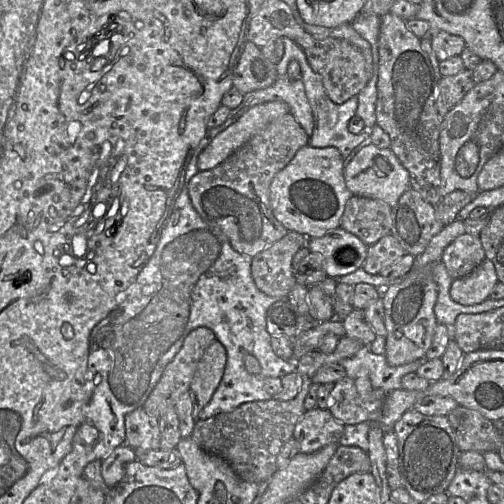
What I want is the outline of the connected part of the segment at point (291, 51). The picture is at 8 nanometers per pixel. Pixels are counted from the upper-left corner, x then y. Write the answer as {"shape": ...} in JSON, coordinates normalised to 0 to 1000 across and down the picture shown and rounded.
{"shape":[[[573,75],[560,77],[565,91],[565,103],[558,121],[548,127],[550,145],[554,151],[569,149],[571,127],[579,119],[589,121],[595,129],[599,161],[605,171],[605,185],[623,234],[623,258],[619,270],[615,272],[613,288],[623,294],[669,294],[681,315],[690,313],[702,294],[706,294],[712,286],[734,278],[736,256],[724,252],[724,256],[712,266],[700,266],[690,258],[692,238],[706,228],[710,192],[702,190],[681,206],[665,206],[657,200],[641,173],[639,153],[619,139],[599,95]]]}

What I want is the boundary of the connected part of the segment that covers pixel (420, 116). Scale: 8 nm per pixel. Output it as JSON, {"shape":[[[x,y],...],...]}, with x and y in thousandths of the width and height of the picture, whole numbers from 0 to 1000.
{"shape":[[[776,24],[754,36],[750,103],[746,248],[772,268],[772,294],[812,341],[813,371],[827,379],[839,397],[863,409],[877,393],[873,387],[875,306],[871,266],[879,232],[869,226],[865,214],[869,165],[859,149],[857,131],[847,107],[833,91],[833,77],[808,56],[804,40]]]}

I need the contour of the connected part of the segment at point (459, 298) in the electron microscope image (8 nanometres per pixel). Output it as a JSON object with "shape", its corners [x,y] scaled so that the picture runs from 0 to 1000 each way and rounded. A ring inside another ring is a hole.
{"shape":[[[962,514],[931,546],[901,554],[891,583],[899,597],[915,605],[946,605],[970,593],[988,560],[978,522]]]}

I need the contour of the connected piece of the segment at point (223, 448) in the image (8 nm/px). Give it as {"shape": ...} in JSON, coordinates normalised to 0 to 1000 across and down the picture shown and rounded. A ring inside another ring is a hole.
{"shape":[[[683,667],[675,669],[667,692],[657,702],[643,702],[633,694],[613,698],[593,714],[585,714],[587,738],[599,748],[599,766],[581,792],[560,796],[540,790],[536,794],[490,798],[458,817],[435,819],[411,831],[389,831],[379,867],[407,897],[437,905],[448,913],[480,952],[512,960],[534,954],[552,933],[548,913],[560,885],[581,867],[587,839],[607,817],[603,794],[619,762],[623,740],[645,722],[675,722],[677,714],[700,708],[720,688],[722,685],[708,675]]]}

